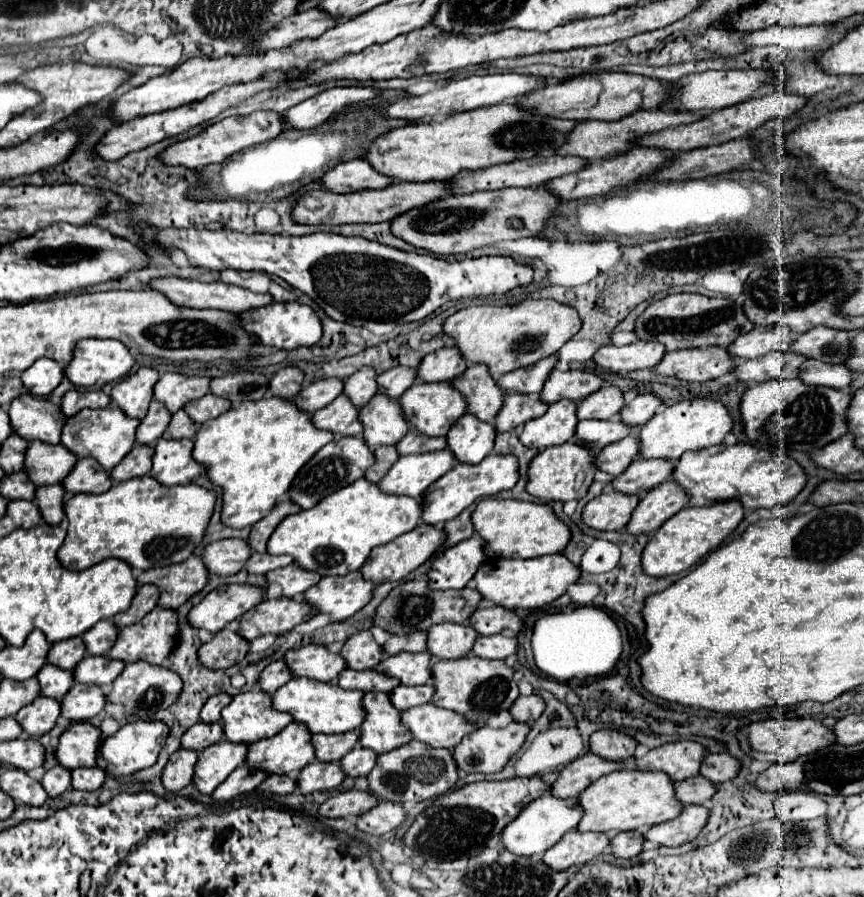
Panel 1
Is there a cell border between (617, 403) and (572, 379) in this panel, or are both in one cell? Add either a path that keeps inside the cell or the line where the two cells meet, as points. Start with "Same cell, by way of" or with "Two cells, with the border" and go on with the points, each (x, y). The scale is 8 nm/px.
Two cells, with the border (577, 403), (578, 401), (590, 397), (591, 394), (598, 392), (599, 388), (601, 388), (601, 386), (606, 385), (607, 382)

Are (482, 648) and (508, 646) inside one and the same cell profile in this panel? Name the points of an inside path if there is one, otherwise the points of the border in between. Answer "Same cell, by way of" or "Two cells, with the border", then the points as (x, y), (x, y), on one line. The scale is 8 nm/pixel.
Same cell, by way of (490, 651)

